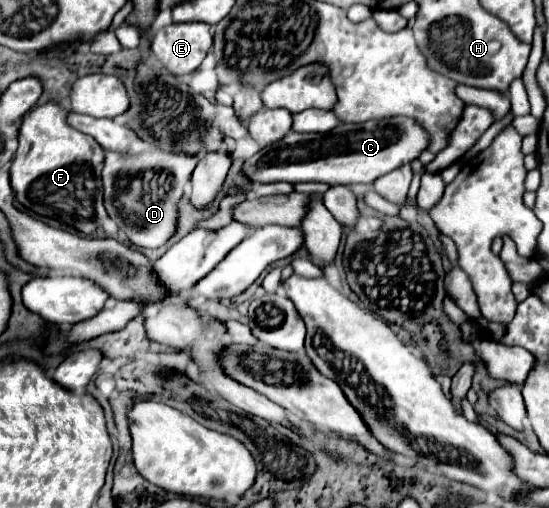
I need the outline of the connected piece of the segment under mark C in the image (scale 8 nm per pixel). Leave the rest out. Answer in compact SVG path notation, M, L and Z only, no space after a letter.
M393 116L359 124L339 124L327 134L287 134L279 144L259 150L243 164L255 182L327 182L335 184L373 184L387 172L405 166L421 156L429 146L429 132L413 118Z

